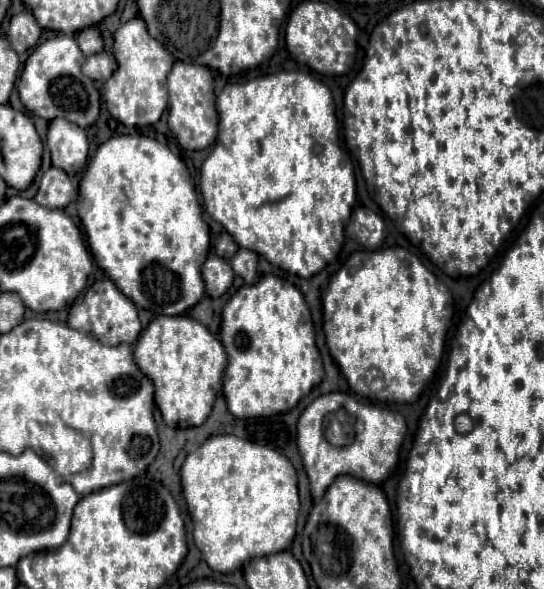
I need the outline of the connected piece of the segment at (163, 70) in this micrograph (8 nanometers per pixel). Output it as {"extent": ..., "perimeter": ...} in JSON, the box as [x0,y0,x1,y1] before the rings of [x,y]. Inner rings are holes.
{"extent":[105,18,173,126],"perimeter":[[[141,18],[125,22],[115,32],[113,56],[117,58],[117,70],[105,82],[107,110],[125,126],[155,124],[167,108],[165,80],[173,68],[173,56],[169,56],[169,52],[165,52],[165,48],[149,36],[147,26]]]}

